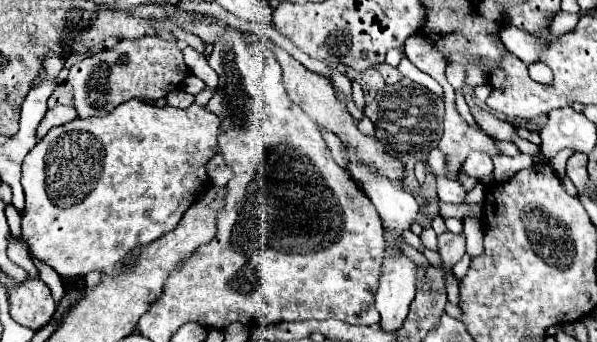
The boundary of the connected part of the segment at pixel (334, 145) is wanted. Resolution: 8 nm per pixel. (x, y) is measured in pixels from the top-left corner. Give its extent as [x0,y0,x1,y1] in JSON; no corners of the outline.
[321,129,348,172]

